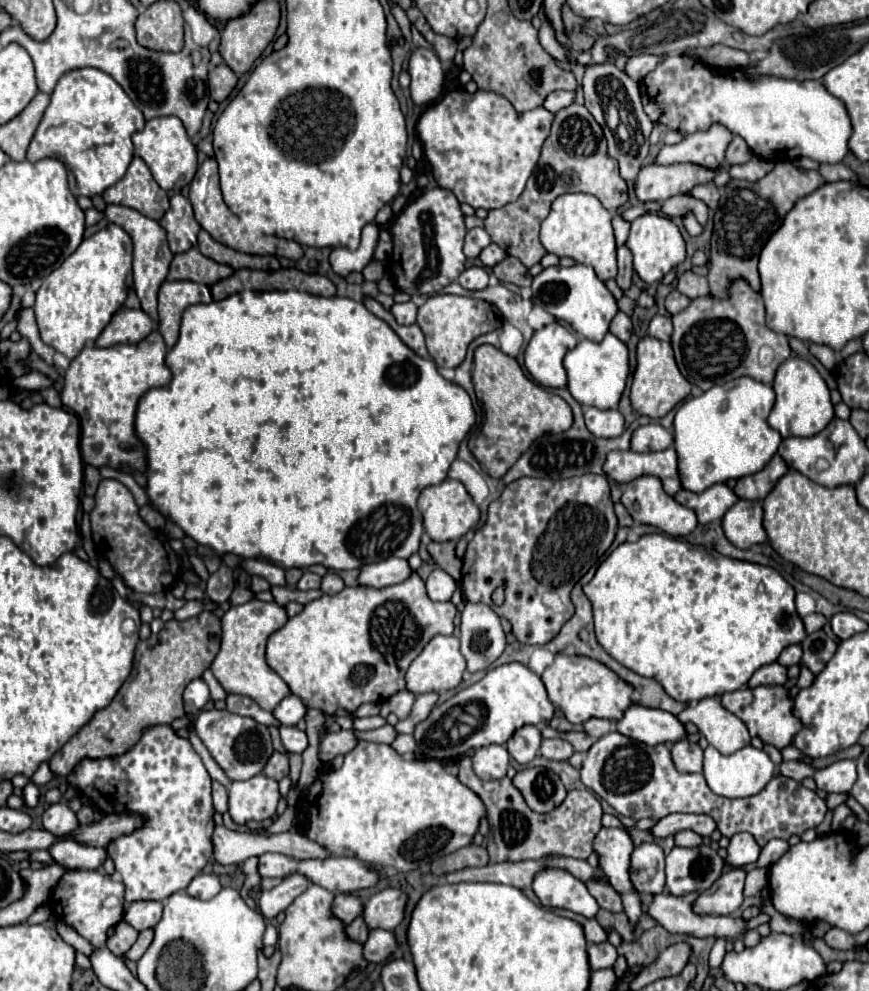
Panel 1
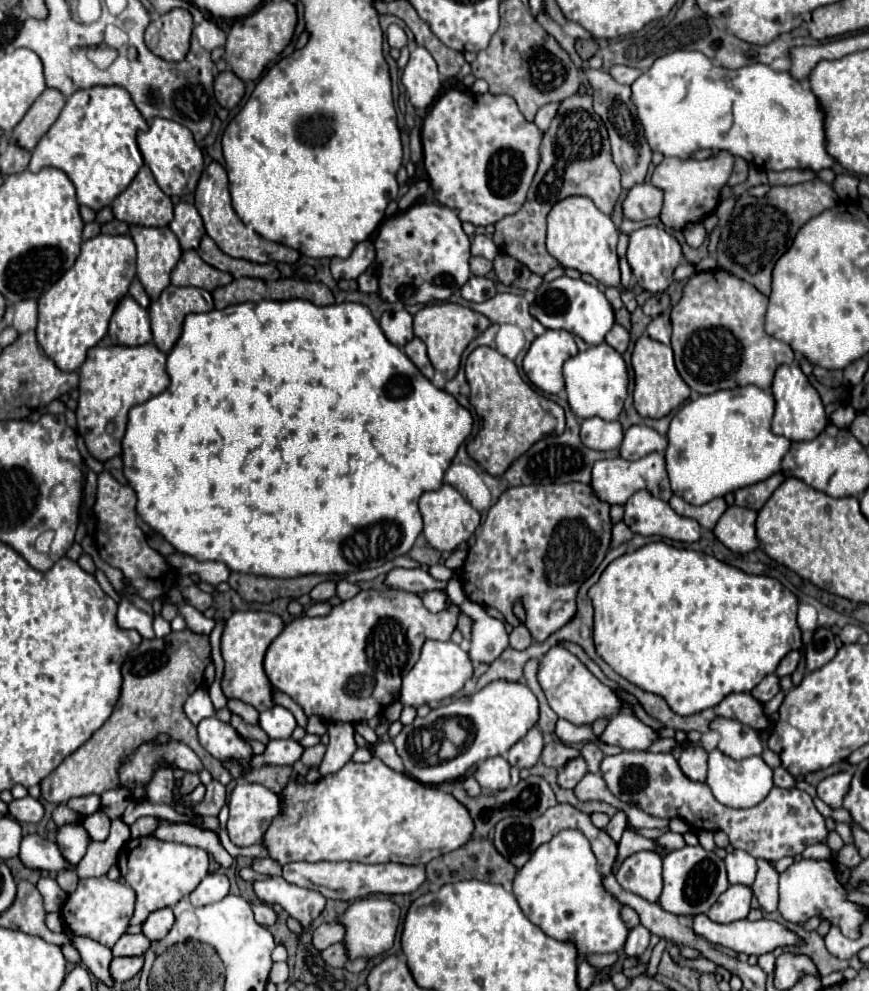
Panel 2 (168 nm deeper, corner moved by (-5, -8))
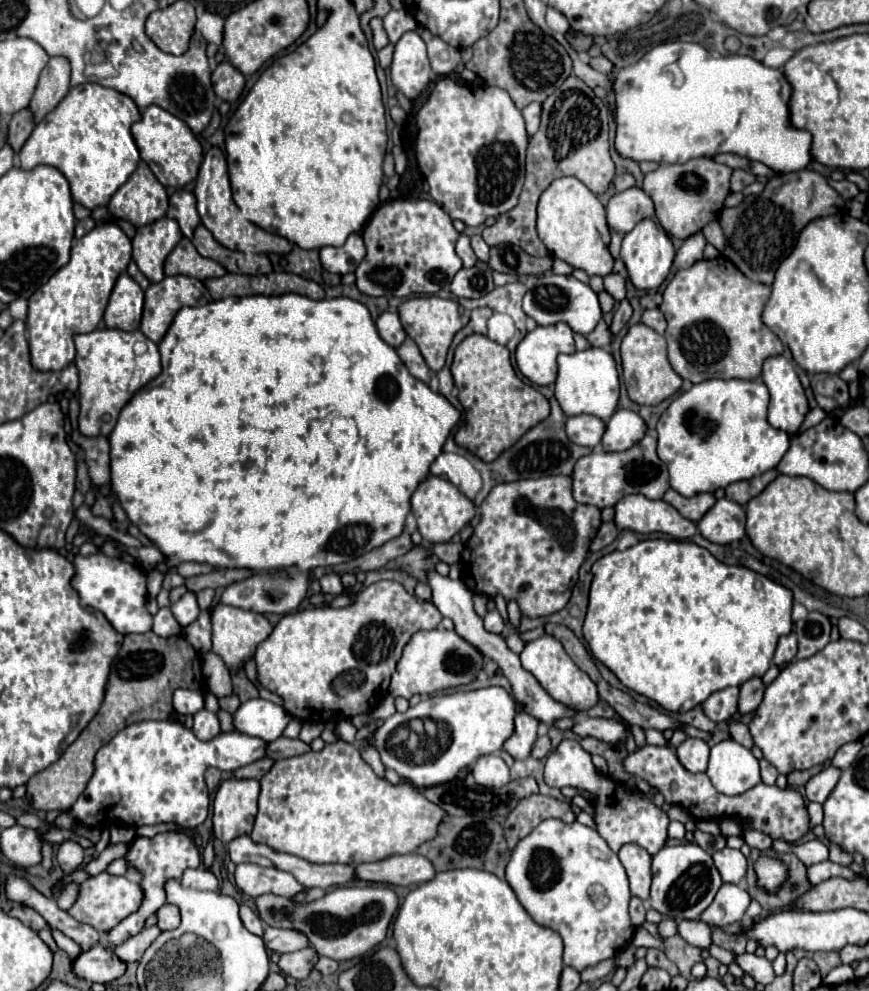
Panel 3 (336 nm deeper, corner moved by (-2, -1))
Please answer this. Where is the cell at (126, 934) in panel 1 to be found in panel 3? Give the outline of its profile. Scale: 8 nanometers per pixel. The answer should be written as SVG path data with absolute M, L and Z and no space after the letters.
M154 925L154 927L148 927L148 929L142 929L136 937L130 937L128 941L116 945L116 949L112 949L112 951L114 951L114 955L120 957L124 963L134 963L134 961L138 961L138 959L144 955L144 951L148 949L148 945L150 945L158 935L160 935L160 929L158 929L156 925Z

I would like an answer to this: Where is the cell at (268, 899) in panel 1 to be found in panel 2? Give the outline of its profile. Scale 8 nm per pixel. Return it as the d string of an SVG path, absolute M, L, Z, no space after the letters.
M263 902L253 904L253 914L255 914L255 922L259 926L265 926L265 928L271 926L271 924L275 924L275 920L277 920L277 912L271 906L263 904Z

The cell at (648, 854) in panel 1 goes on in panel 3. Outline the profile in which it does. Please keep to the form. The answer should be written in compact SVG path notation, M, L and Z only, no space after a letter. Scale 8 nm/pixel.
M628 843L620 849L618 857L628 873L632 895L636 895L640 899L648 899L650 885L652 885L652 869L650 869L652 855L646 849L642 849L640 845Z

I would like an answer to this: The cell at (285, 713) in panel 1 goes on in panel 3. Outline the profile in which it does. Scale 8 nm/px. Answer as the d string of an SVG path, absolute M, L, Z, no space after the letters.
M250 699L234 713L236 731L260 737L268 743L278 739L288 723L290 715L284 711L284 707L266 699Z

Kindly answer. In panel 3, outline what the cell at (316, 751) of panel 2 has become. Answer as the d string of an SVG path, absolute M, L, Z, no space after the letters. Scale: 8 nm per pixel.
M278 737L276 741L268 743L268 757L272 759L288 759L296 755L304 755L310 751L310 745L300 741L300 739L288 739L288 737Z

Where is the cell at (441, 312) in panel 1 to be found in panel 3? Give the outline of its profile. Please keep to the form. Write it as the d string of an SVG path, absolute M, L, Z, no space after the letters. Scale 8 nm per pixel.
M436 295L413 296L405 299L404 303L398 307L398 315L400 315L400 321L404 325L404 331L408 333L408 337L412 337L416 341L426 365L434 371L440 371L444 367L454 335L462 327L466 327L470 321L470 313L458 301L440 299Z

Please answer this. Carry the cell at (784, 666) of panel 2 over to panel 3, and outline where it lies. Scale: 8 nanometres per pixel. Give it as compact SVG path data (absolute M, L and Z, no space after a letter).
M790 633L790 635L782 637L782 639L778 641L778 649L776 649L776 653L774 653L774 663L776 663L778 667L782 667L784 663L788 663L788 661L792 661L792 659L796 657L796 651L798 651L796 635Z

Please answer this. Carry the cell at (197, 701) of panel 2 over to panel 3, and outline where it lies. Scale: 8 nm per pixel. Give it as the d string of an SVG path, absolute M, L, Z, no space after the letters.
M176 689L174 691L174 709L182 715L196 715L204 709L206 693L192 691L192 689Z

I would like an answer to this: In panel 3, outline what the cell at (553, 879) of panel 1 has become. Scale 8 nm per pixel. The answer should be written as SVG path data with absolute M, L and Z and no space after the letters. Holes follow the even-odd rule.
M542 821L524 837L506 867L506 881L528 915L544 927L554 929L564 941L564 965L582 971L624 949L634 935L628 915L630 887L624 867L598 831L574 821ZM602 889L602 891L592 891ZM606 895L608 901L604 901ZM598 899L598 903L594 903Z

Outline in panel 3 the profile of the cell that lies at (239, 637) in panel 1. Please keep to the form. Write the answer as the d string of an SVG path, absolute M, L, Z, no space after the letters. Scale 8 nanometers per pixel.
M216 605L212 611L212 651L222 657L230 671L242 669L244 663L254 657L258 643L262 643L270 633L272 625L262 613L232 609L230 605Z

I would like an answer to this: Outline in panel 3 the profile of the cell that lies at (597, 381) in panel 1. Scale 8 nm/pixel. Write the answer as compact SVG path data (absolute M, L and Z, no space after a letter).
M590 347L586 351L576 351L558 357L558 377L556 377L554 393L562 411L568 417L588 413L608 421L608 417L612 417L618 405L618 387L620 387L620 379L618 379L616 361L612 353L608 353L606 349Z

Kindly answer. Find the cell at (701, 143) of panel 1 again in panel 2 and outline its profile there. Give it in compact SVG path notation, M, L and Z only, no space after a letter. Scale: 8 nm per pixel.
M717 152L715 156L699 162L699 160L675 160L675 158L665 158L653 172L651 184L659 190L663 190L663 210L661 210L661 222L671 228L671 230L685 230L689 224L703 222L709 214L715 212L719 204L719 192L727 184L729 176L733 170L733 156L729 152Z

